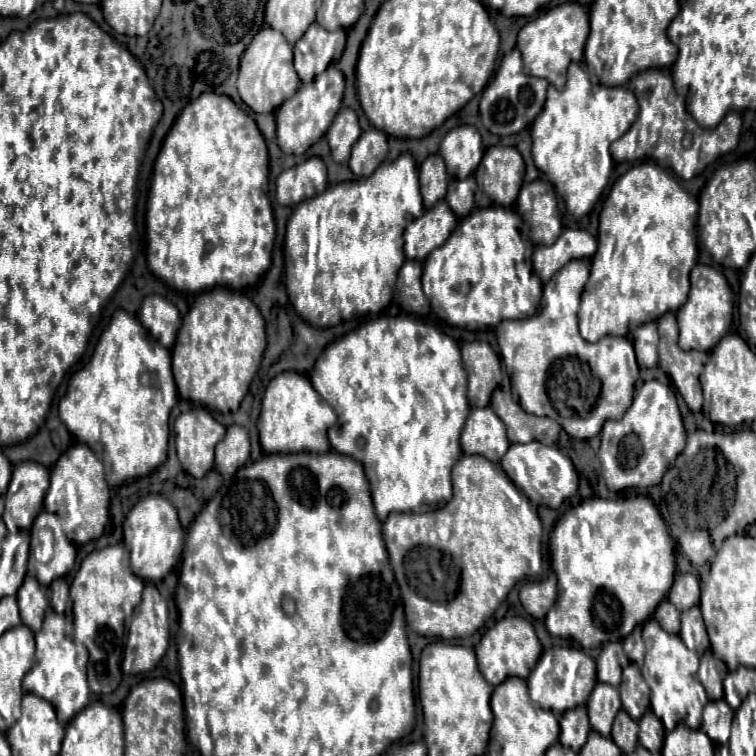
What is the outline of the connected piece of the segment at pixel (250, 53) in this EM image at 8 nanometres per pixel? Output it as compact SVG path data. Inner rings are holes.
M269 26L261 28L251 44L245 48L245 54L241 56L241 68L239 68L239 80L237 90L241 100L257 114L275 112L285 98L291 98L301 80L293 68L293 46L285 42L285 36Z

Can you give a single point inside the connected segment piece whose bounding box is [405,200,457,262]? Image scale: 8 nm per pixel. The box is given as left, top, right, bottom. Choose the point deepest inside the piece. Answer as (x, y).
(433, 228)

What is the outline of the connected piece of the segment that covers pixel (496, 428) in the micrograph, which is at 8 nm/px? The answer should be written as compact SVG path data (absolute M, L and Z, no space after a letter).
M489 406L471 410L461 432L461 448L465 454L481 454L495 464L503 458L509 448L505 424Z

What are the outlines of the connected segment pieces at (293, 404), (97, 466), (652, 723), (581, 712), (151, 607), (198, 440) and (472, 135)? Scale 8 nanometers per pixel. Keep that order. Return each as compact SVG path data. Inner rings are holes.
M281 372L277 374L265 394L263 394L263 406L261 416L257 422L261 446L267 454L273 452L329 452L329 440L327 430L335 424L337 416L329 404L315 392L309 378L299 372Z
M71 446L50 470L50 486L45 496L45 510L61 516L65 534L73 544L97 540L109 520L109 486L105 482L103 464L89 446Z
M647 710L639 720L639 742L649 752L659 752L663 746L663 738L665 738L663 722L651 710Z
M577 706L563 714L561 736L559 736L559 742L563 746L569 746L573 752L579 752L581 746L587 742L589 732L591 732L591 724L585 706Z
M147 584L143 590L143 598L139 606L133 610L133 620L129 626L127 646L125 646L125 658L121 664L121 670L125 674L139 674L149 672L157 666L157 662L163 658L169 646L169 620L167 620L167 602L155 588L155 584Z
M199 406L181 414L173 430L181 466L193 478L203 478L213 468L213 448L225 436L225 426Z
M457 126L443 140L439 154L445 160L447 174L455 180L469 178L481 162L483 144L475 126Z

